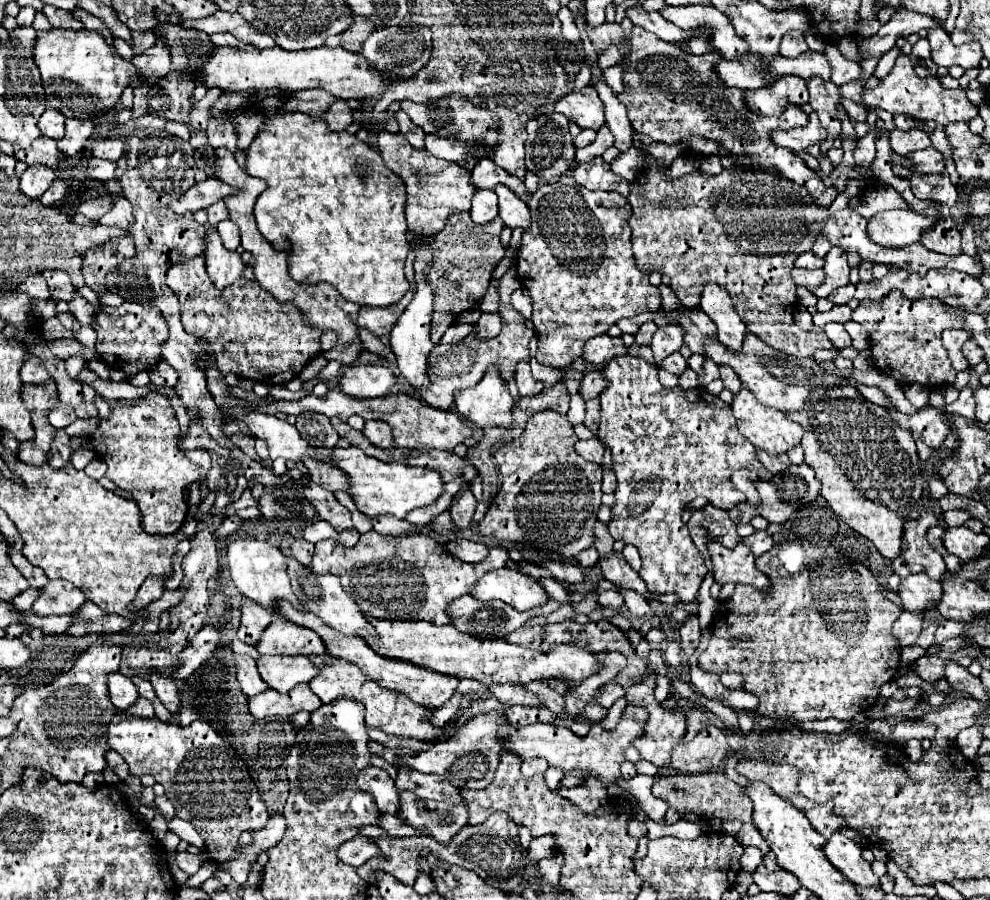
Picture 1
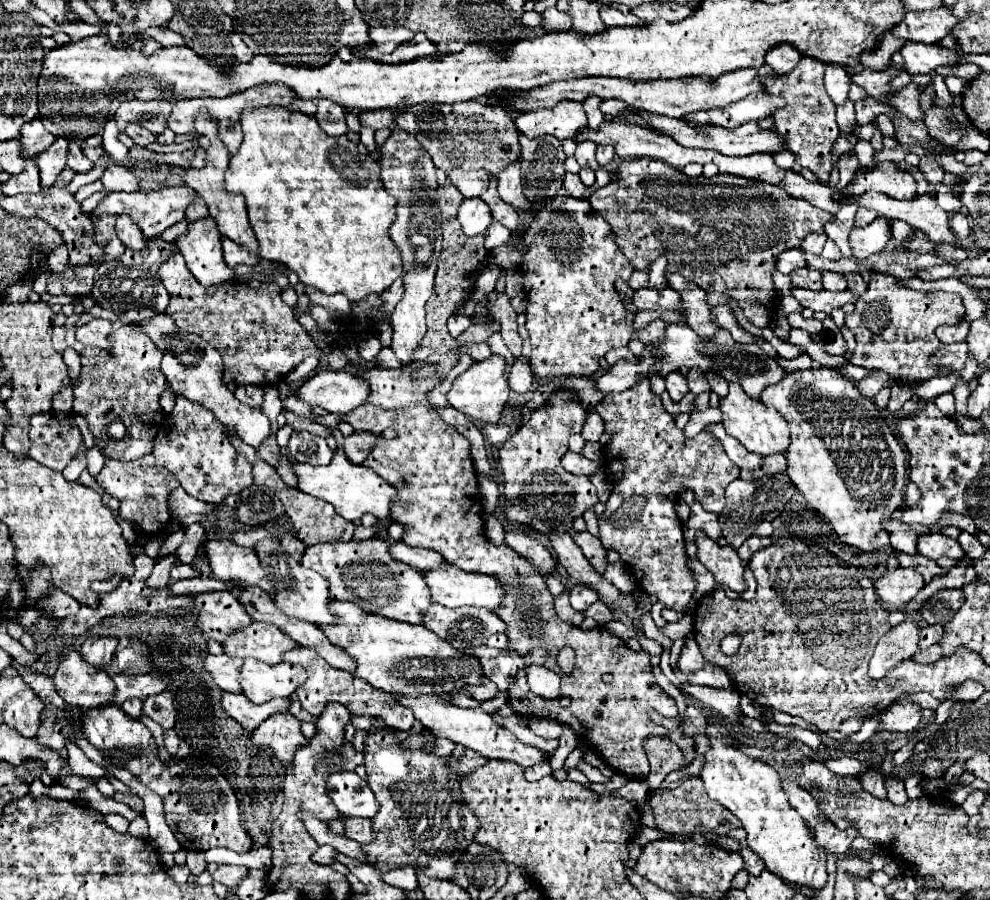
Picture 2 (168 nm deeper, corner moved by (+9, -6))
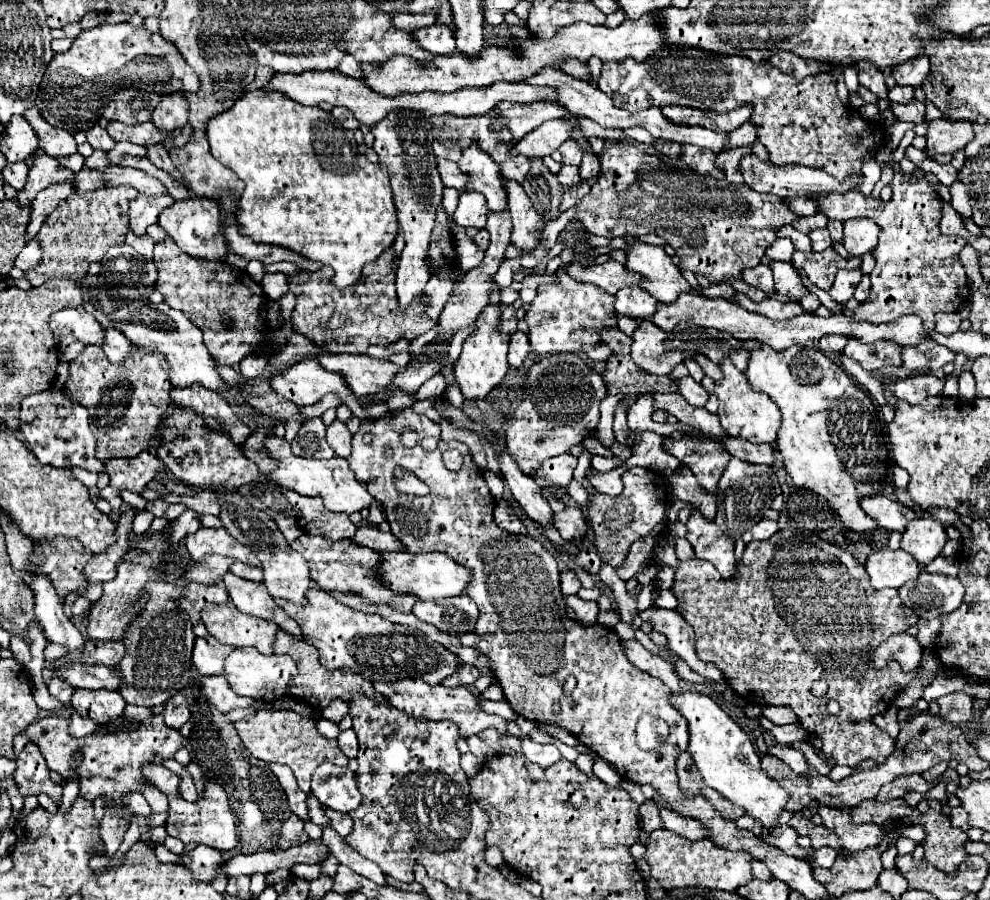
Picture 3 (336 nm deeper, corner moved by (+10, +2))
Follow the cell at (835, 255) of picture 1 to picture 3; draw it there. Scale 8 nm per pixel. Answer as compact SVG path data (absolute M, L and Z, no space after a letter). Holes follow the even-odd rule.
M841 269L837 271L835 283L829 289L829 295L837 301L837 303L845 303L853 297L853 291L857 287L857 283L861 281L861 271L859 269Z

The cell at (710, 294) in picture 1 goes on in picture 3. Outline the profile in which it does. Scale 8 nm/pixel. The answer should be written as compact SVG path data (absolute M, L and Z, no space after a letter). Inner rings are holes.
M635 243L627 253L625 267L645 277L641 287L649 291L659 303L677 301L681 293L693 290L687 279L681 275L679 267L663 251L663 247Z

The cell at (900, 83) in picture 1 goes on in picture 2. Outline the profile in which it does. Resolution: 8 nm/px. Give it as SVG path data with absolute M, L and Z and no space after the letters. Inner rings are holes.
M910 83L910 85L904 87L902 91L892 93L892 95L890 95L890 101L892 101L892 105L894 105L900 113L908 115L910 119L922 119L924 113L922 113L922 109L920 109L920 105L918 105L918 97L920 97L920 91L918 91L916 83Z

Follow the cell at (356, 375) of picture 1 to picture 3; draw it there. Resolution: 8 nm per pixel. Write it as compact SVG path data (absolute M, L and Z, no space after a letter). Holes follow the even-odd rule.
M305 359L293 367L289 367L287 371L279 373L279 375L271 375L271 385L273 389L283 395L285 399L293 401L295 405L299 407L305 407L305 405L313 405L317 403L321 397L325 397L327 393L337 393L341 397L341 401L349 407L353 416L359 418L361 421L371 420L372 418L367 415L359 405L357 397L353 391L349 391L349 385L345 385L345 377L341 377L339 373L329 373L325 369L321 369L321 363L317 359Z

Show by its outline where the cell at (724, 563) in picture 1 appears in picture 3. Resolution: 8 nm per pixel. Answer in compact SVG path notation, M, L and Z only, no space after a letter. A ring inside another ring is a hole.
M693 509L687 521L687 541L693 545L699 559L711 561L725 579L735 577L735 543L715 523L707 521L697 509Z

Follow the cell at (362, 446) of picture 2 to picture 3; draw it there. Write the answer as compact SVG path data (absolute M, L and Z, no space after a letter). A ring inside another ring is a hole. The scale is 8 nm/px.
M333 421L329 427L327 427L327 443L333 447L333 451L337 453L337 457L349 457L351 455L351 433L347 429L345 423L341 421Z

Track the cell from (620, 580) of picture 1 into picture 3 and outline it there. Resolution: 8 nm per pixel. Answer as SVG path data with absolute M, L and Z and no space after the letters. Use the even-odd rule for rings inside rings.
M567 507L565 511L555 513L555 527L559 529L563 539L583 539L587 533L587 523L583 519L581 509L575 507Z

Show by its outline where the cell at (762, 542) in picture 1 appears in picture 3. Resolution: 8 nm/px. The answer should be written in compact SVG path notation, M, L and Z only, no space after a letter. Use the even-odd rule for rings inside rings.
M763 519L763 521L759 521L751 531L747 531L743 539L747 539L747 541L751 541L751 539L757 539L757 541L759 541L759 539L769 539L777 529L779 529L779 527L777 527L777 521Z

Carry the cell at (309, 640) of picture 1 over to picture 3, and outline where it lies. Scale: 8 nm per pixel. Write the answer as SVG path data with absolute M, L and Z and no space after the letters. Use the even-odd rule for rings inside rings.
M233 603L227 605L207 605L201 619L217 641L231 647L255 647L263 655L273 653L273 641L279 625L265 621L261 617L241 613Z

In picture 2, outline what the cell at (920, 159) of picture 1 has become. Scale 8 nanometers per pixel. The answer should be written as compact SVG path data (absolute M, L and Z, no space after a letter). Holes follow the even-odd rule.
M882 161L874 171L862 173L852 179L852 185L842 189L840 193L850 195L864 195L866 191L882 191L894 199L912 199L914 195L914 177L896 167L892 161Z

